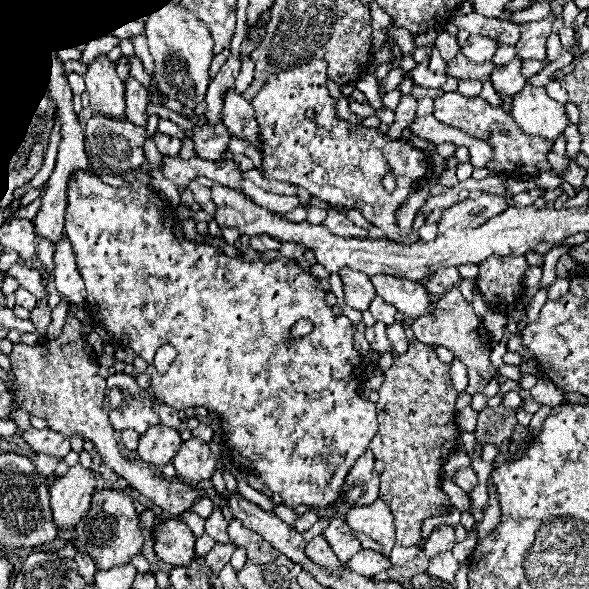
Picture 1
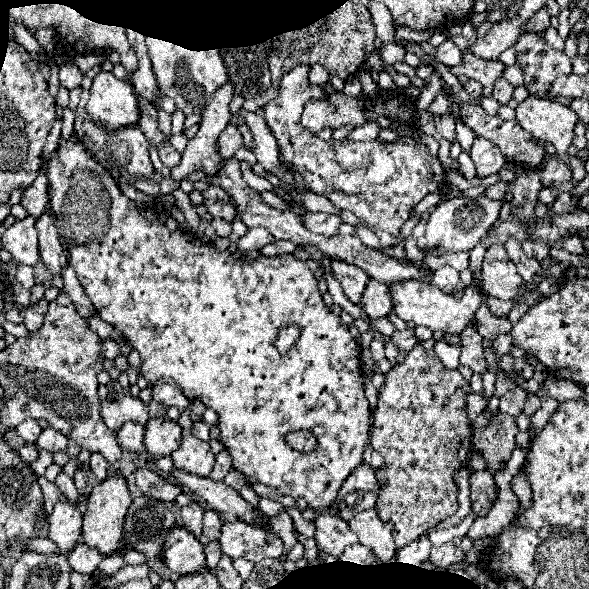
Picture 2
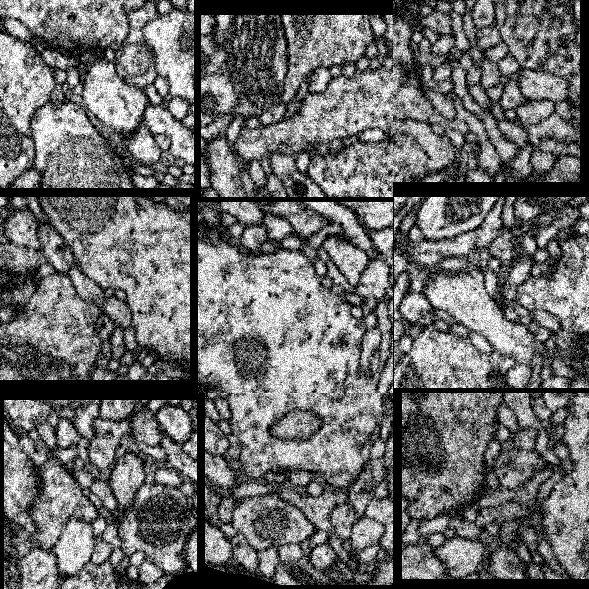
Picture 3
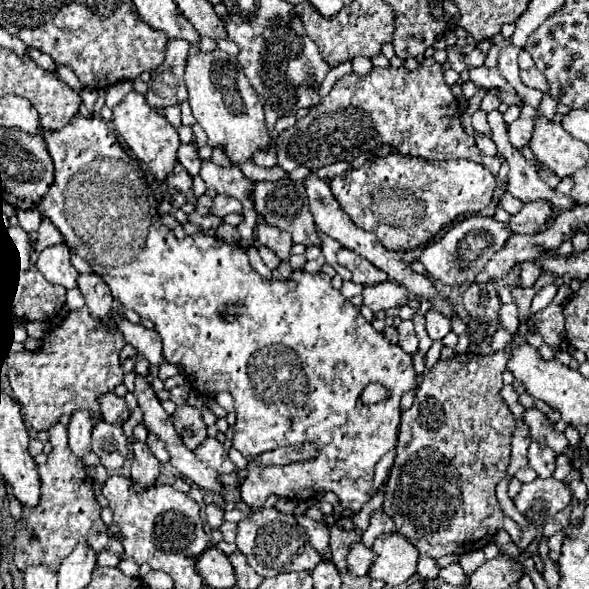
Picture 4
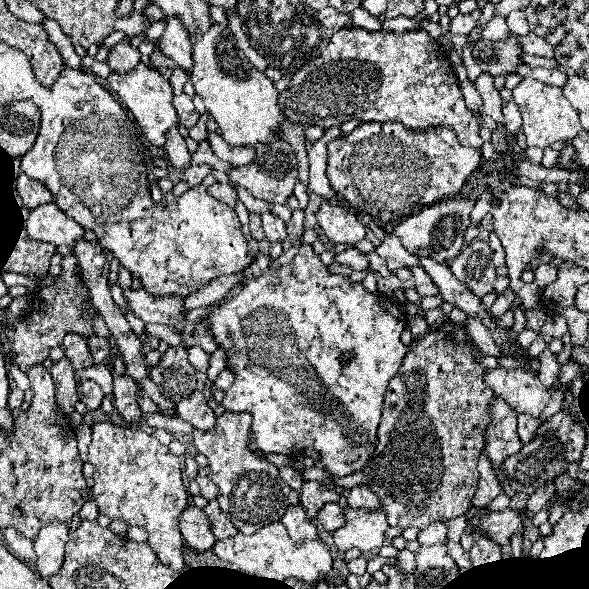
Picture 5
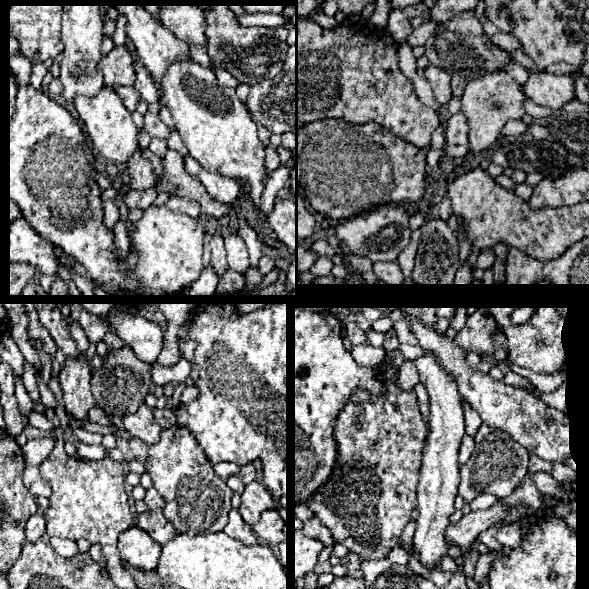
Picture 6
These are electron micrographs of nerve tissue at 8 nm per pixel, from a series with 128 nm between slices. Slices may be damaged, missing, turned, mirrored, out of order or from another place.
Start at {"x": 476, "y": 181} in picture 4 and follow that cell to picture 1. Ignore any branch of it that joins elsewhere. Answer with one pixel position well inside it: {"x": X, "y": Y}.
{"x": 339, "y": 163}

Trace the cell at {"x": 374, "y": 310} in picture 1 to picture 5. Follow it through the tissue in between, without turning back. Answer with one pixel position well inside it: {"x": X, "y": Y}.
{"x": 357, "y": 260}

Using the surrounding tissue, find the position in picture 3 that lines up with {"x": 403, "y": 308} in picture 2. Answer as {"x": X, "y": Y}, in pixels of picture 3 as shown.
{"x": 409, "y": 286}

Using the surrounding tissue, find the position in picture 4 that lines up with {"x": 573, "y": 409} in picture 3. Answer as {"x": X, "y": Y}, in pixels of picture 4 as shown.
{"x": 581, "y": 445}

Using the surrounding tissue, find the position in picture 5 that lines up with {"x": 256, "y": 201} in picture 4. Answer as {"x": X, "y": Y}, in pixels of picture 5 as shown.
{"x": 246, "y": 159}

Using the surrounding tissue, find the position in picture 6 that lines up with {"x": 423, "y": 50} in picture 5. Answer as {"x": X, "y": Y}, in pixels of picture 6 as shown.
{"x": 376, "y": 43}

